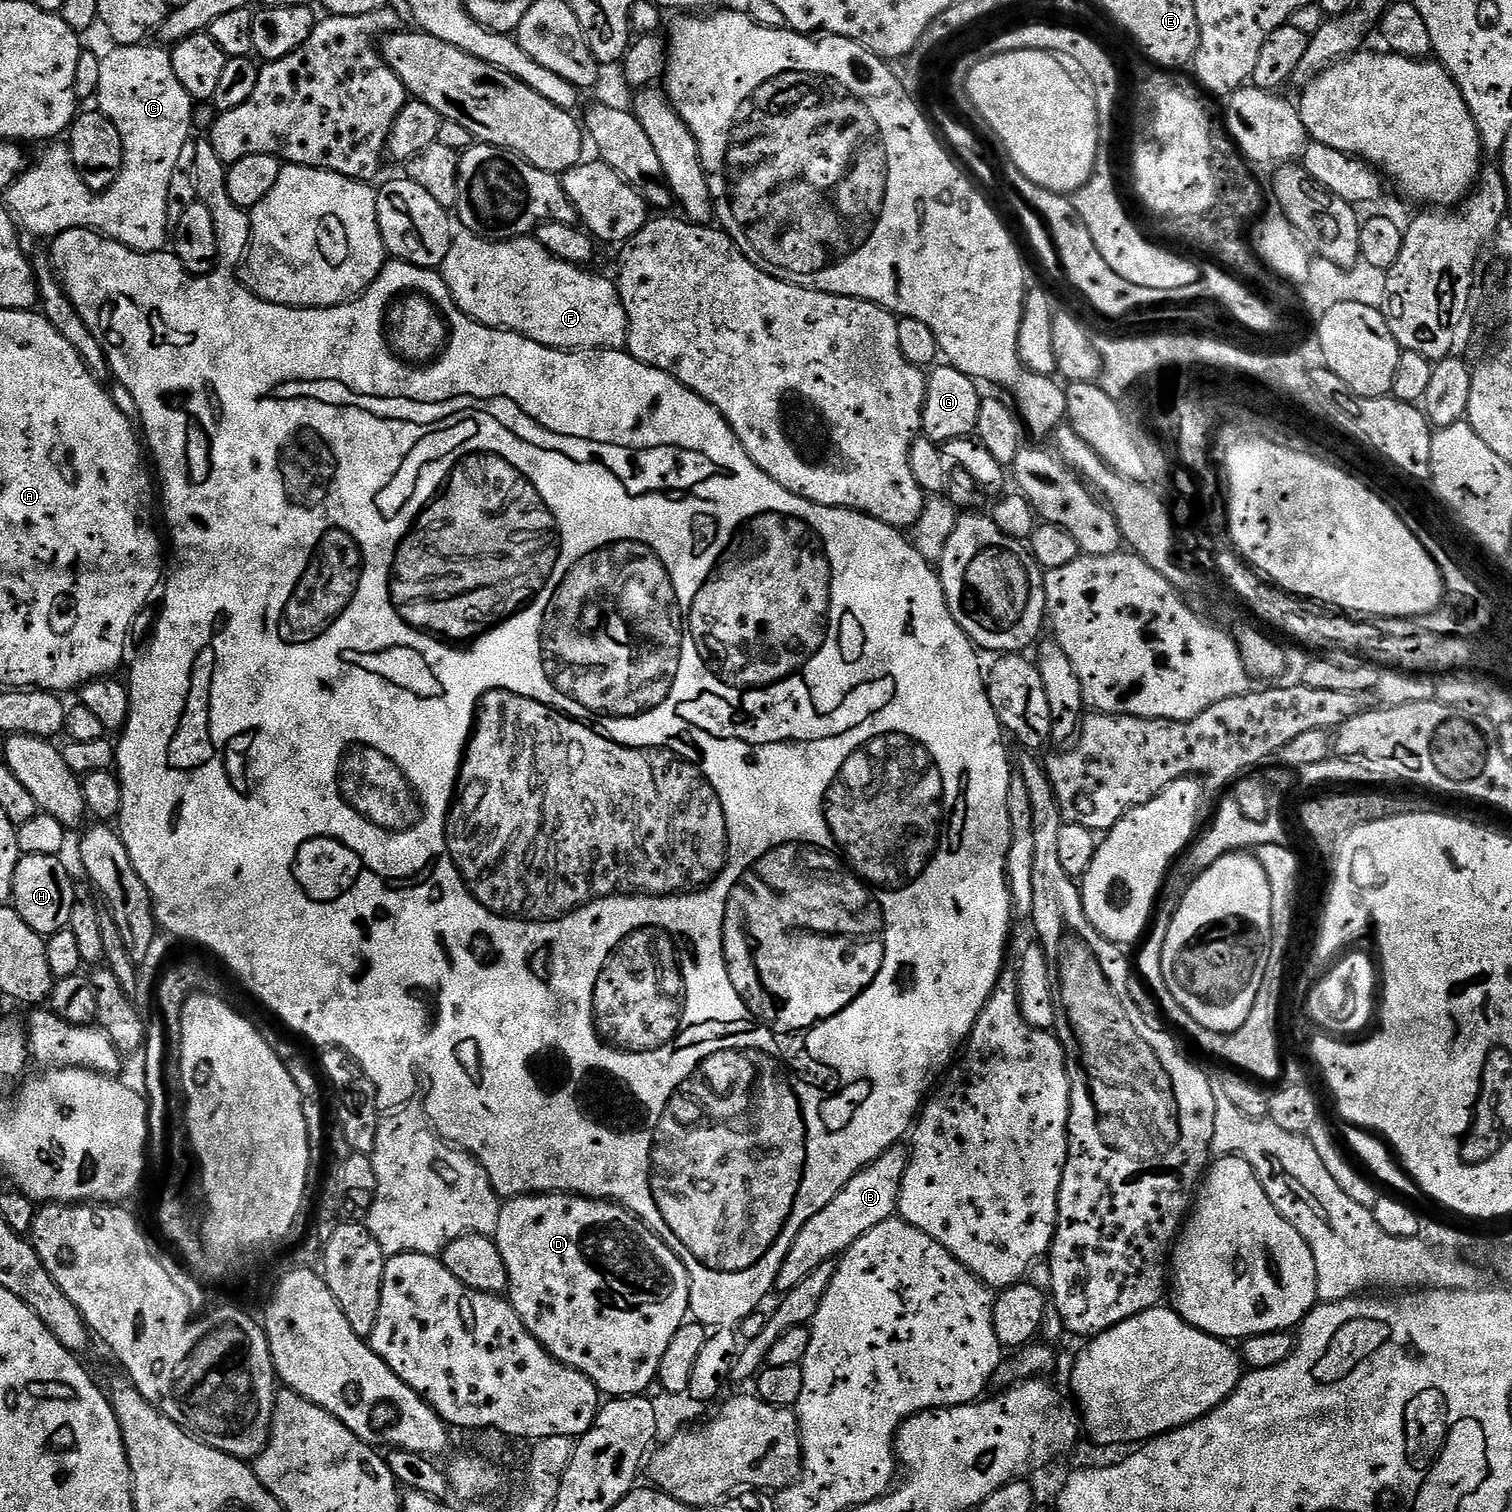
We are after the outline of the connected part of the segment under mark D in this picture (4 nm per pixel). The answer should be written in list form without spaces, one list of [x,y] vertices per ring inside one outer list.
[[[537,1192],[531,1196],[514,1196],[505,1199],[500,1205],[498,1226],[494,1237],[498,1246],[498,1254],[502,1254],[502,1262],[506,1262],[508,1275],[507,1299],[514,1306],[518,1318],[530,1330],[530,1334],[558,1362],[586,1374],[590,1382],[608,1398],[622,1396],[638,1396],[647,1393],[648,1387],[654,1384],[658,1374],[658,1366],[662,1362],[662,1354],[666,1354],[666,1346],[670,1346],[670,1338],[678,1334],[678,1330],[689,1319],[690,1278],[686,1266],[633,1212],[610,1200],[593,1200],[590,1196],[574,1196],[570,1192]]]

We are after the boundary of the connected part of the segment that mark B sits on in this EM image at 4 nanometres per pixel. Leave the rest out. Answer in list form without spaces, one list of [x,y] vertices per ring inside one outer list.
[[[898,1143],[890,1150],[886,1150],[874,1162],[870,1162],[861,1172],[854,1174],[802,1230],[798,1230],[798,1238],[790,1246],[782,1266],[778,1270],[775,1291],[783,1294],[789,1292],[806,1274],[818,1270],[818,1266],[827,1260],[836,1260],[844,1255],[862,1234],[874,1230],[882,1222],[893,1219],[897,1215],[900,1202],[900,1187],[902,1178],[906,1174],[908,1165],[909,1149],[903,1143]]]

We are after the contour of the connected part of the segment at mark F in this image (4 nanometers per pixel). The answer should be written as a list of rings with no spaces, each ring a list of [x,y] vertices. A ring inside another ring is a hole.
[[[461,231],[455,237],[438,269],[452,295],[452,301],[471,320],[487,328],[516,332],[547,348],[587,350],[589,348],[623,349],[628,342],[628,319],[622,306],[620,289],[604,276],[591,276],[587,267],[559,260],[535,238],[519,240],[484,240],[472,232]]]

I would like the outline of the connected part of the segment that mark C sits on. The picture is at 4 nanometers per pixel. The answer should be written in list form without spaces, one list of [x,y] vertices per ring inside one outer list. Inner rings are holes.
[[[151,43],[142,44],[122,44],[119,46],[109,47],[108,53],[100,56],[100,69],[98,70],[98,90],[94,97],[99,111],[103,112],[106,118],[110,118],[110,122],[114,122],[114,126],[118,126],[118,134],[122,134],[122,146],[124,147],[124,165],[118,174],[118,178],[104,192],[95,192],[90,190],[90,186],[86,186],[86,182],[82,182],[82,178],[78,174],[78,170],[72,163],[65,163],[65,168],[60,172],[60,160],[56,156],[44,156],[40,161],[33,163],[25,168],[23,174],[14,181],[7,190],[6,203],[9,212],[18,221],[19,227],[24,228],[28,232],[33,232],[36,236],[48,236],[47,238],[55,238],[62,235],[66,230],[74,230],[75,228],[88,228],[92,232],[99,232],[101,236],[109,240],[117,240],[118,243],[133,248],[135,252],[162,252],[165,251],[166,245],[170,240],[170,229],[168,226],[168,199],[170,198],[170,178],[174,178],[174,166],[178,166],[178,157],[182,155],[182,146],[186,146],[186,142],[193,135],[192,133],[192,107],[194,101],[192,95],[186,90],[186,86],[182,86],[182,82],[178,82],[178,74],[174,74],[174,62],[172,61],[172,53],[166,47],[151,48]]]

